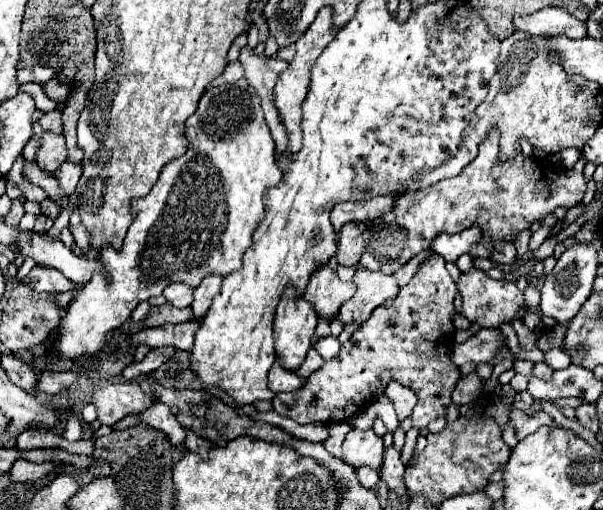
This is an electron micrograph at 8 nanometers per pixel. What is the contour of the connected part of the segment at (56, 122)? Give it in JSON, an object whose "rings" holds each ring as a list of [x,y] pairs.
{"rings":[[[48,111],[38,123],[48,133],[56,133],[56,135],[62,133],[62,113],[60,111]]]}

